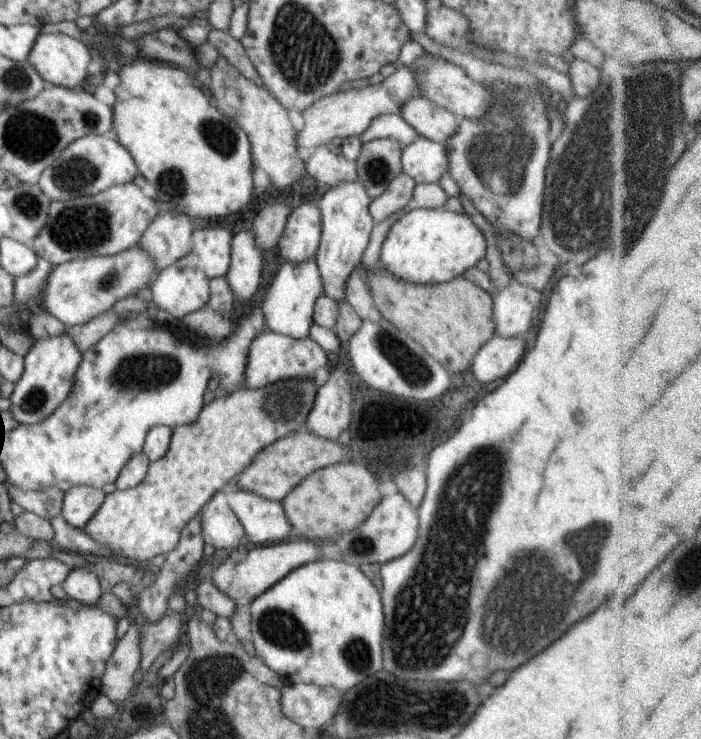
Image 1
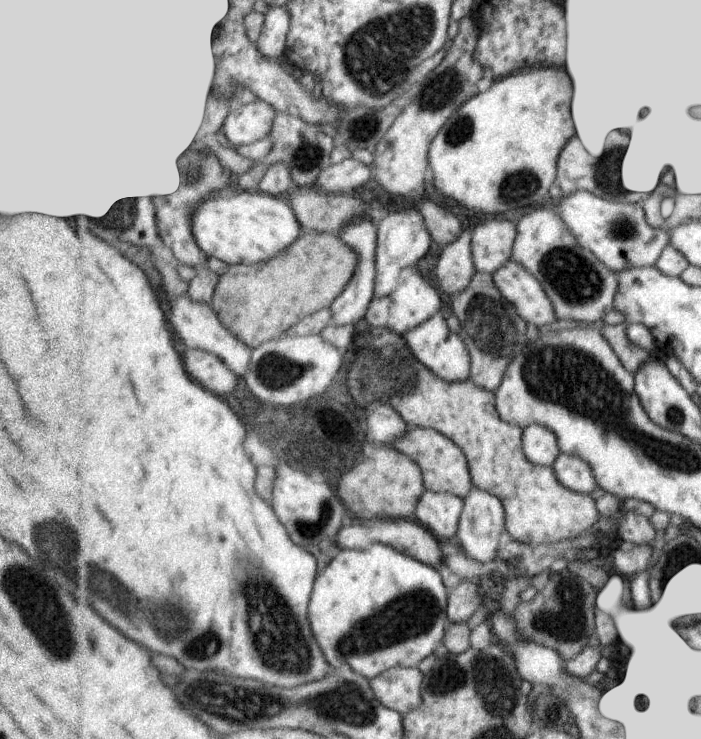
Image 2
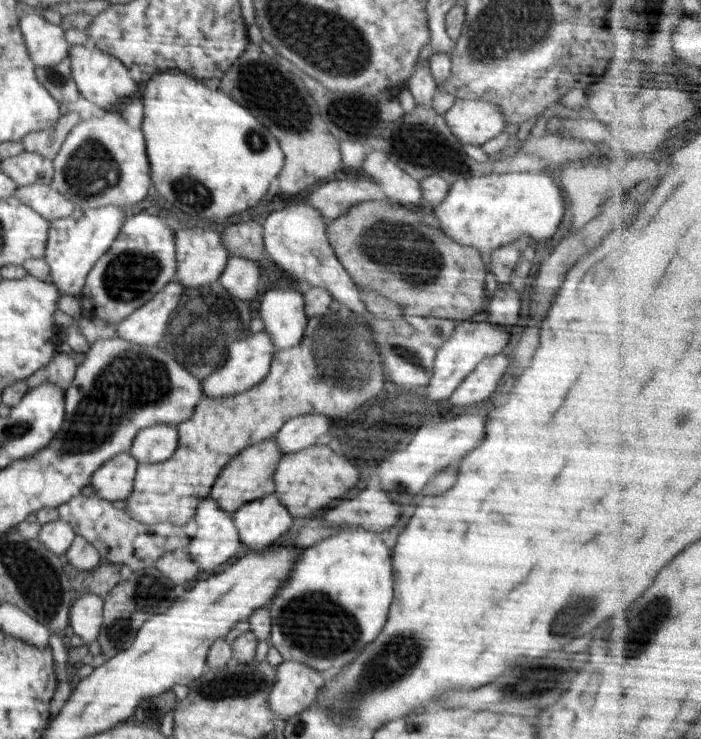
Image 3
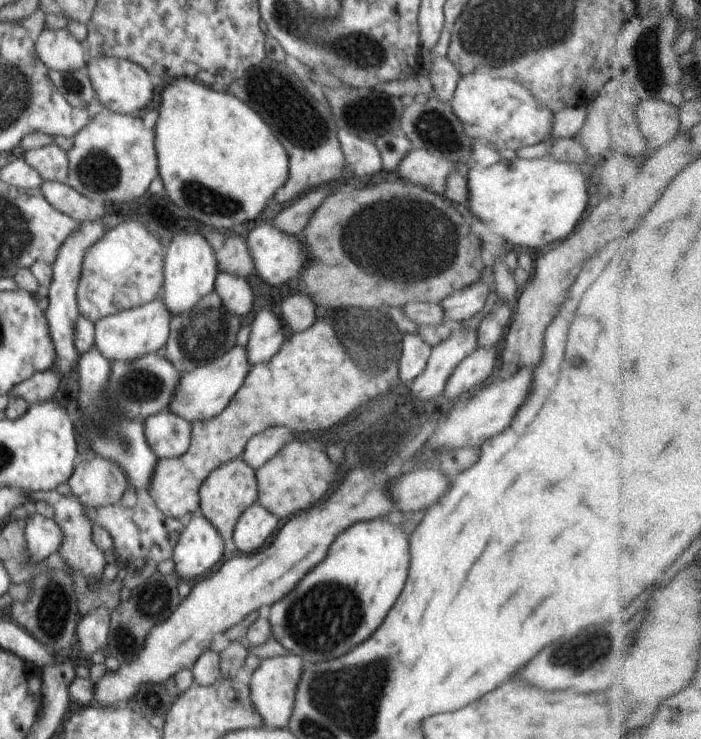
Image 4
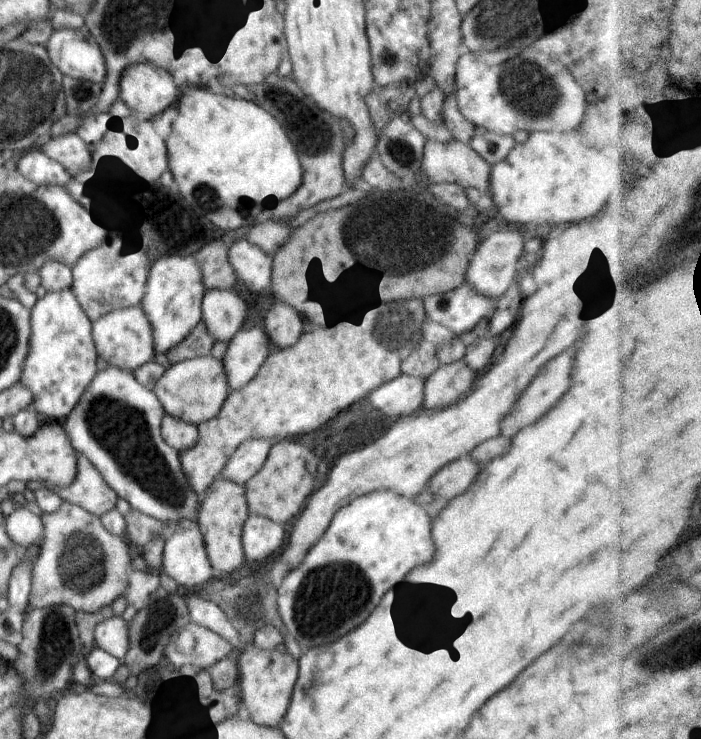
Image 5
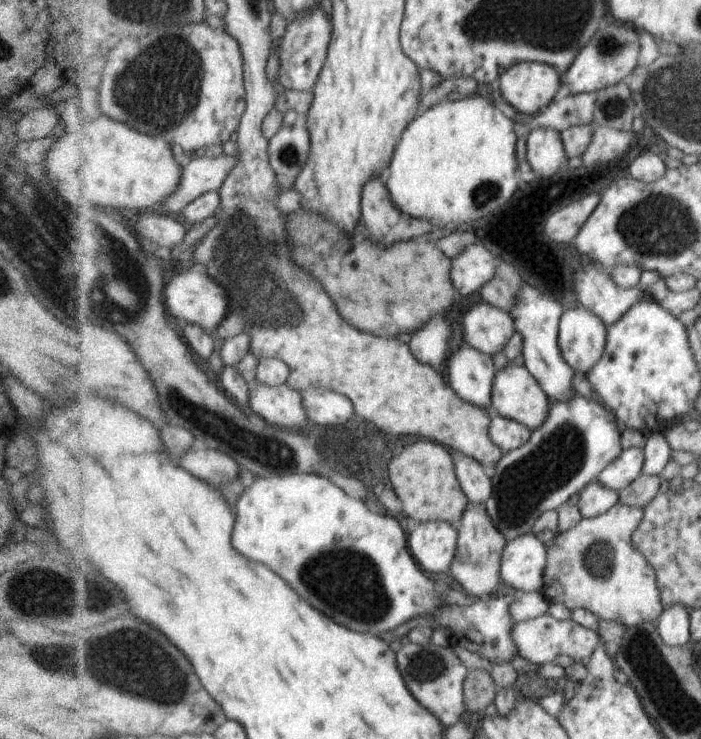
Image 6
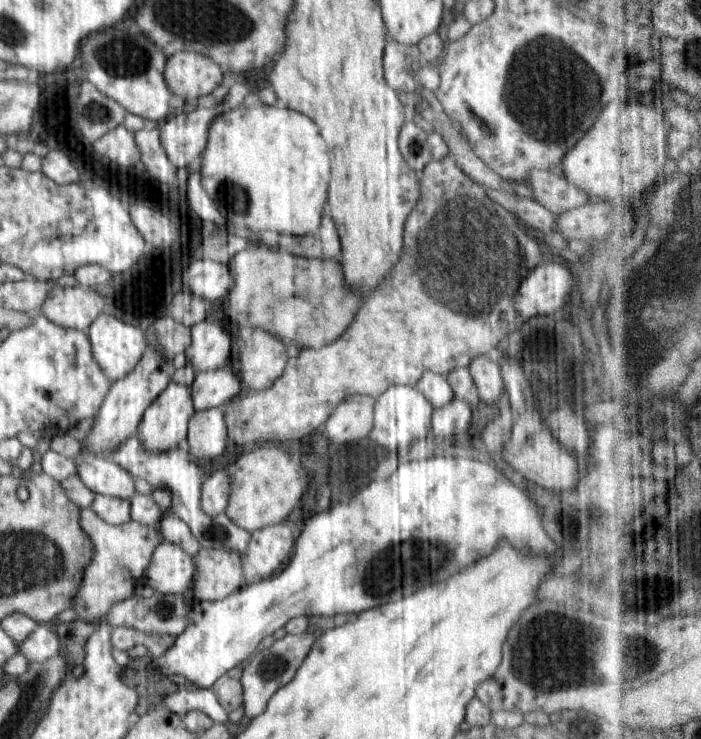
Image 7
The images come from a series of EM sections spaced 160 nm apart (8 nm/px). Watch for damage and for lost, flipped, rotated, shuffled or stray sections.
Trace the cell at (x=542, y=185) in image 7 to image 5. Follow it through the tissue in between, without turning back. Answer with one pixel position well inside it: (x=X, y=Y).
(x=455, y=163)

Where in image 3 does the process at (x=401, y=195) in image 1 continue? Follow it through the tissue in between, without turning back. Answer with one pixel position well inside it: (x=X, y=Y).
(x=335, y=198)

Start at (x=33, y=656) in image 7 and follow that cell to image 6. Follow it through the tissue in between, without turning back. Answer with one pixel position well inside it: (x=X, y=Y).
(x=673, y=626)

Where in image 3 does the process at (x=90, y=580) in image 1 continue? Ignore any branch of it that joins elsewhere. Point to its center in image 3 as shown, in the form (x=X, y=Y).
(x=85, y=618)

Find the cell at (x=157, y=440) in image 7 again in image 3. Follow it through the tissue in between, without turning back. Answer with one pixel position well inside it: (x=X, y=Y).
(x=249, y=363)

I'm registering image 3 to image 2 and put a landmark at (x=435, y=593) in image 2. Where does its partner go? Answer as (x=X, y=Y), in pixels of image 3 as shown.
(x=265, y=593)

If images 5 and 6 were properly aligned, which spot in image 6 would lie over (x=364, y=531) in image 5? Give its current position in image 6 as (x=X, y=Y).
(x=336, y=531)

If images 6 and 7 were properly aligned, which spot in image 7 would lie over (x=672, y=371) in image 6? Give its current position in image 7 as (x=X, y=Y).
(x=28, y=371)

